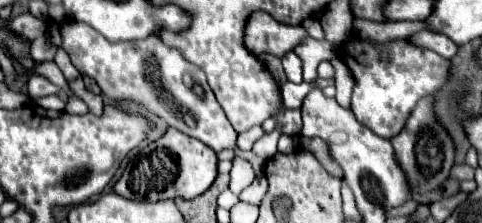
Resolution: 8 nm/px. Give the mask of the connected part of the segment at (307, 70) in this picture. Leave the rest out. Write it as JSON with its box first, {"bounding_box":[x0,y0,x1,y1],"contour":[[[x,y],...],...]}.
{"bounding_box":[294,37,340,81],"contour":[[[306,37],[302,43],[298,43],[294,47],[294,53],[302,59],[302,67],[304,67],[304,81],[314,81],[316,79],[316,71],[320,61],[331,60],[336,57],[340,45],[334,45],[326,39],[318,41],[312,37]]]}

